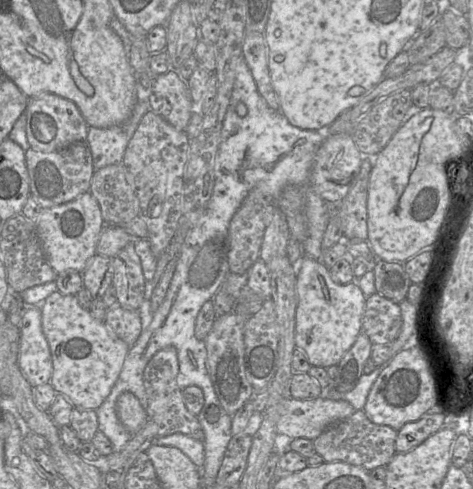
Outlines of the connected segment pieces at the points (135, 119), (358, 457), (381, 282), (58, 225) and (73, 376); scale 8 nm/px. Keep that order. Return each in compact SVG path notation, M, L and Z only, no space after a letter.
M136 85L137 101L131 116L120 125L98 128L89 127L86 142L90 147L94 172L111 164L121 163L143 115L149 110L149 93Z
M363 409L329 426L316 439L313 446L325 462L341 461L372 471L386 466L397 453L395 441L397 431L387 425L378 425L369 420Z
M375 259L372 270L376 292L395 303L406 299L411 281L404 270L404 264Z
M90 191L72 201L49 208L41 208L35 222L46 258L57 273L66 270L82 273L85 270L92 257L97 253L97 243L103 225L104 219L99 203Z
M57 290L40 303L40 306L42 329L52 356L50 384L56 394L65 396L74 408L96 410L107 398L118 379L130 346L111 331L105 321L93 318L89 310L80 305L76 295L62 294Z

